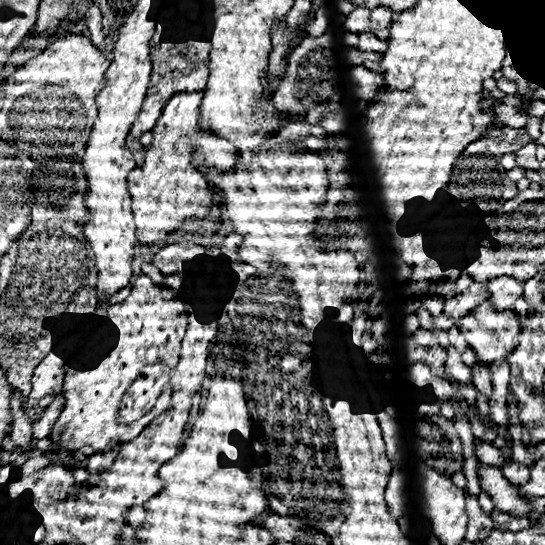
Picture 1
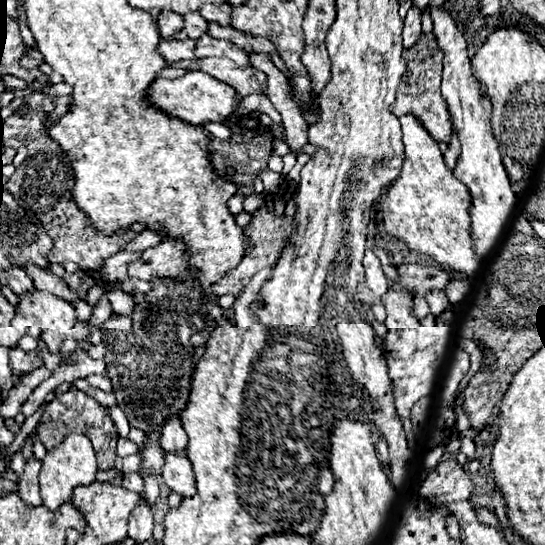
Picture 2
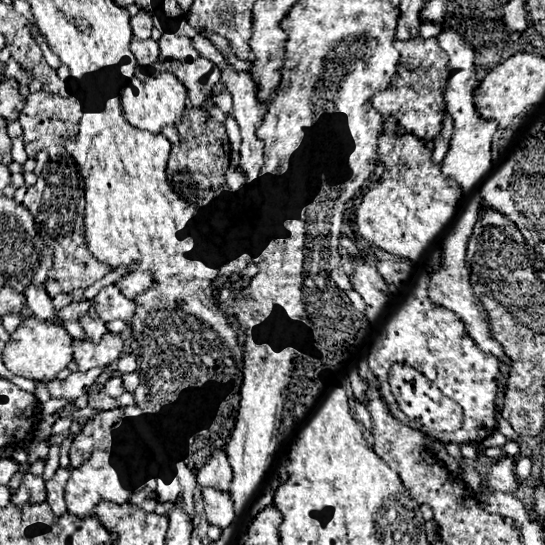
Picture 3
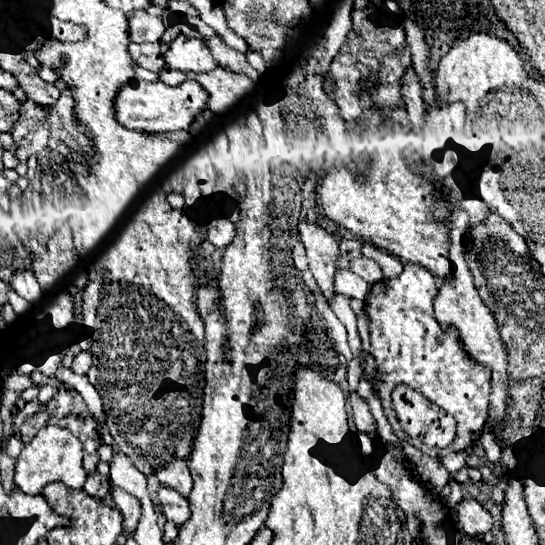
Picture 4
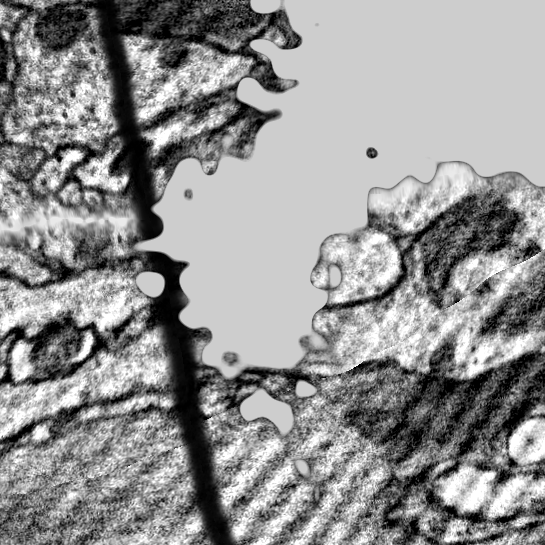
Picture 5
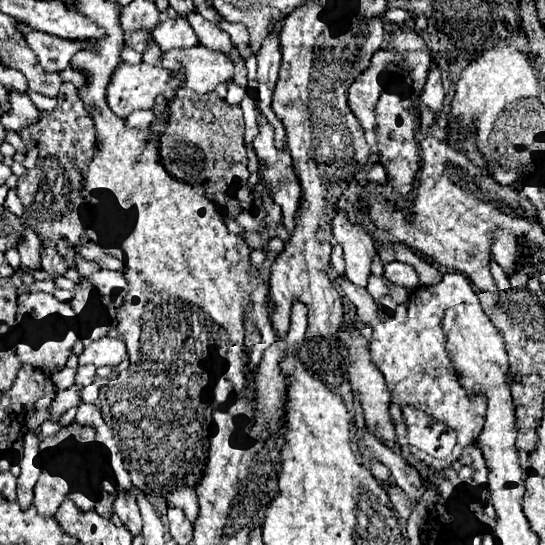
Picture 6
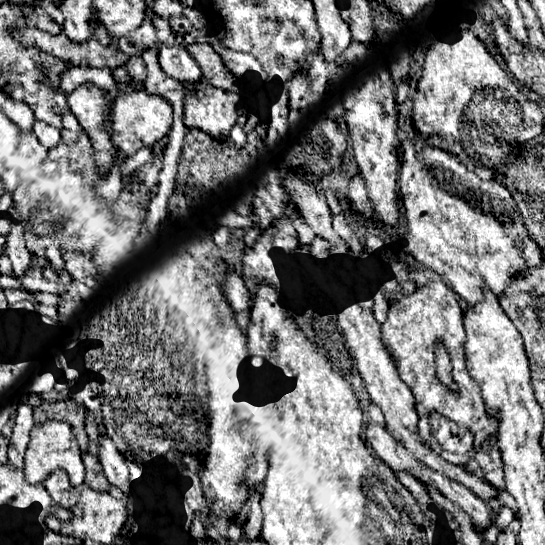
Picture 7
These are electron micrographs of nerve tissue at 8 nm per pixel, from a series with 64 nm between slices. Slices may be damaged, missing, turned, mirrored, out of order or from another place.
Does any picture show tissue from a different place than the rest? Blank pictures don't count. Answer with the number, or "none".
5

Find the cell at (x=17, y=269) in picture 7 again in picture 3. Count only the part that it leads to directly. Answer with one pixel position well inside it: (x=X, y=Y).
(x=36, y=299)

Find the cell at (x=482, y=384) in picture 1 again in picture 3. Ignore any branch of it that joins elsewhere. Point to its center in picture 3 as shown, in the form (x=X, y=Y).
(x=76, y=383)

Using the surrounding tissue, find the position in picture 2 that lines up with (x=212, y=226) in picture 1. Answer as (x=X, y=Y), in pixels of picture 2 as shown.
(x=385, y=233)

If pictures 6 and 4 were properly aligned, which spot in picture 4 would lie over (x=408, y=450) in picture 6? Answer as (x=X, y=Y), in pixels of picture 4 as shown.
(x=408, y=441)

